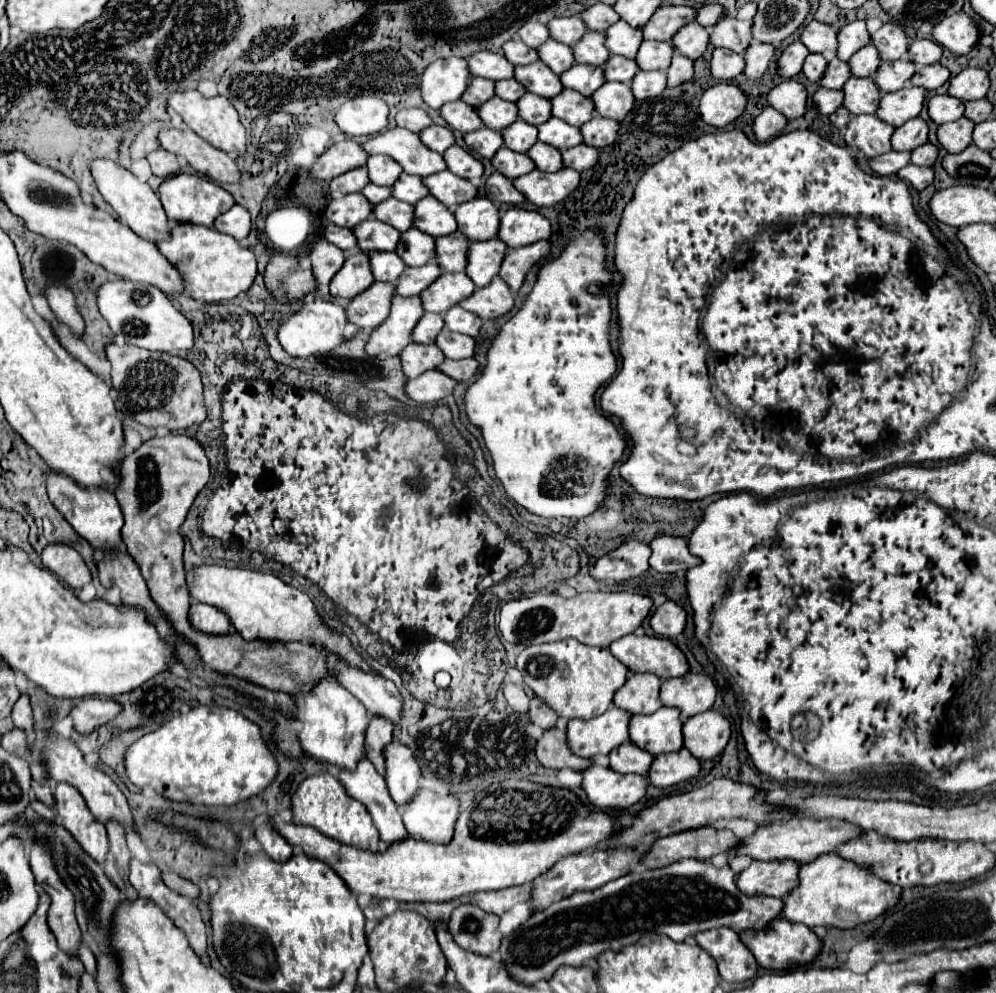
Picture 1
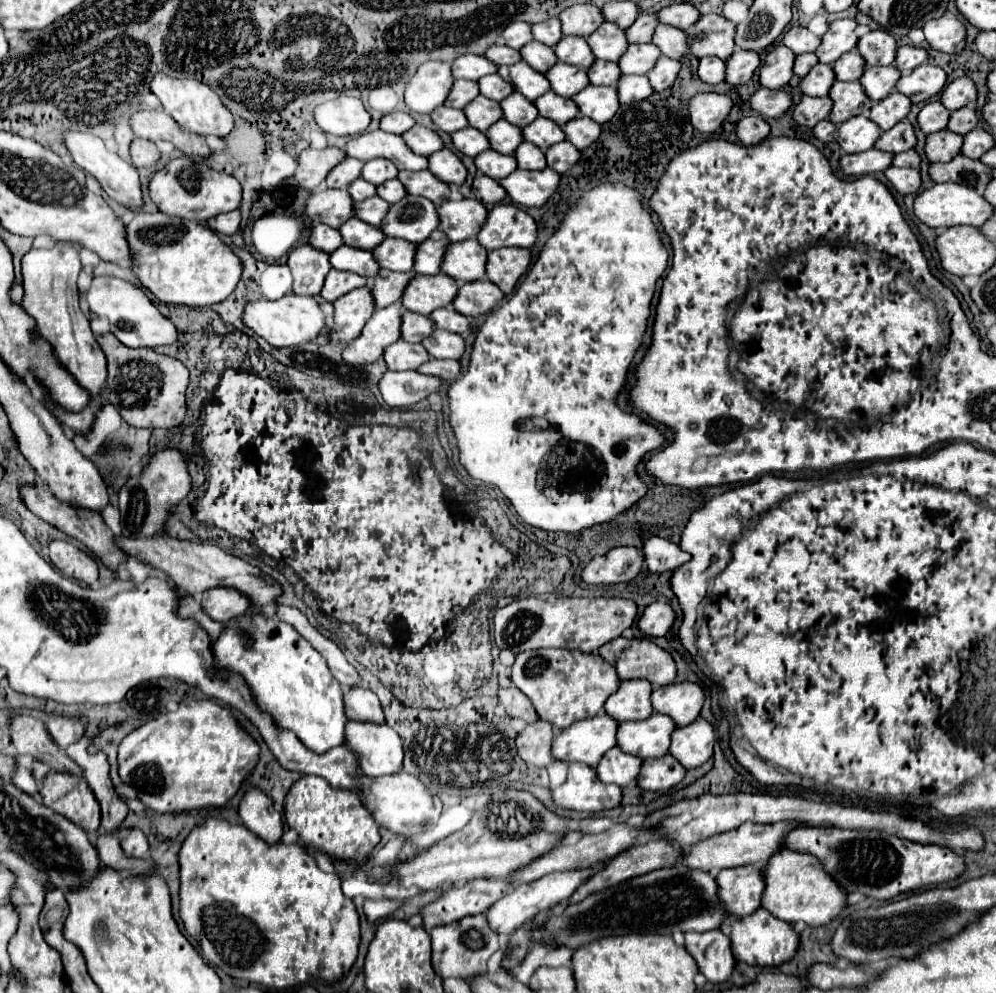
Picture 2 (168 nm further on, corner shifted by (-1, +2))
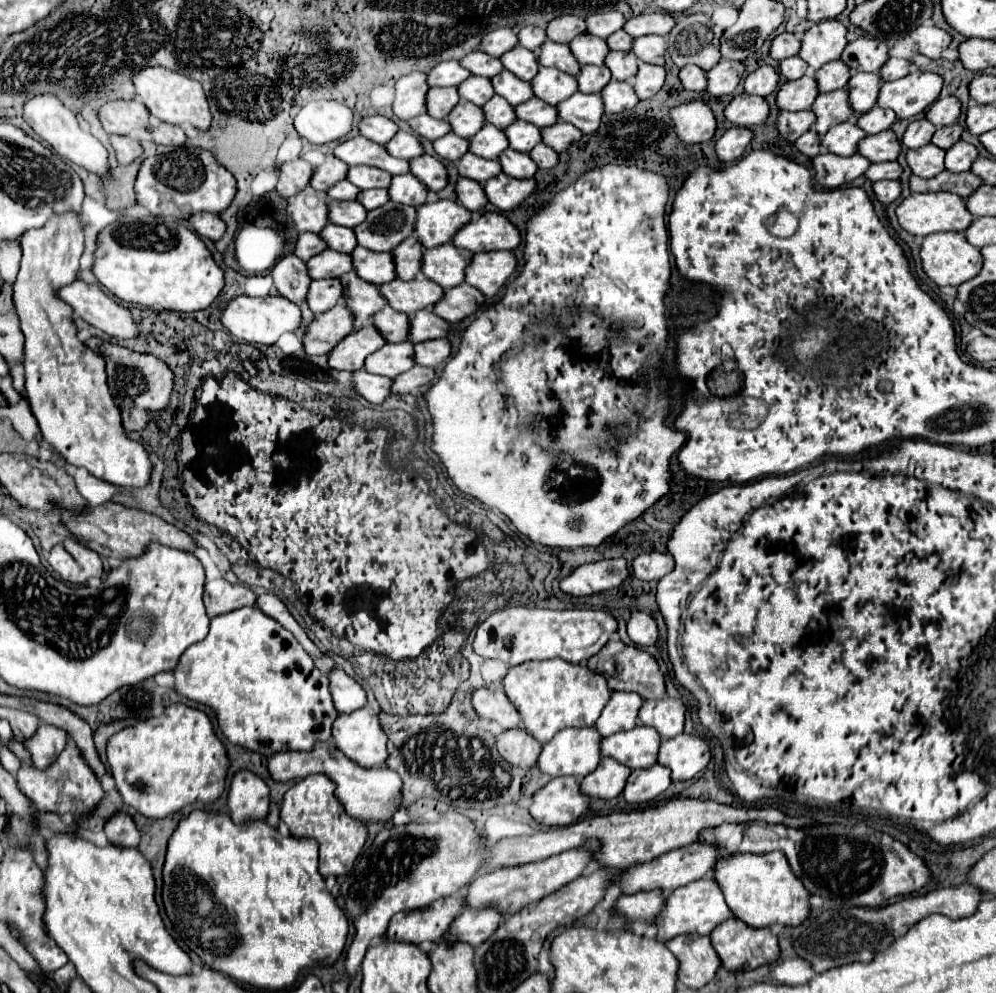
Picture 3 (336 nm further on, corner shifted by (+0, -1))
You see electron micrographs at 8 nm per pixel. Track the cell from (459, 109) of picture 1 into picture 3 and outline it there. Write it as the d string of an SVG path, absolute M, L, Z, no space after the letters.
M422 114L422 116L418 116L418 118L412 118L412 120L408 120L408 124L410 124L420 136L424 136L424 138L428 138L428 140L438 140L438 138L442 138L444 134L452 132L450 122L432 118L430 114Z

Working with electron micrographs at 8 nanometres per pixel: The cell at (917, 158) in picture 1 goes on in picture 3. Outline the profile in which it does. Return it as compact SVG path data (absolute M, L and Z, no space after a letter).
M894 160L894 162L872 164L864 176L868 176L872 182L876 182L876 180L896 180L896 178L900 178L900 174L902 174L902 166Z

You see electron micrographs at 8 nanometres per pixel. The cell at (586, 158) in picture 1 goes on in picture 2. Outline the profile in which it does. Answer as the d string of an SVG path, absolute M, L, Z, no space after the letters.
M555 143L545 151L547 157L547 167L557 171L559 175L569 171L577 161L579 161L579 149L575 149L571 143Z

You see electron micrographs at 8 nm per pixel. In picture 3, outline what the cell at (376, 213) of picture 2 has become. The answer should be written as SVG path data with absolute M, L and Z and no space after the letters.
M330 200L330 222L356 228L366 220L366 208L354 200L354 202L340 202L340 200Z

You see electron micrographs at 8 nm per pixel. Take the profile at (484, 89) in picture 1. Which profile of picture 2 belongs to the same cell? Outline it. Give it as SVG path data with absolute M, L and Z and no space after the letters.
M459 79L459 81L455 81L455 87L451 87L449 97L447 97L447 101L443 105L453 107L453 109L463 109L477 95L479 95L479 87L477 87L475 81Z

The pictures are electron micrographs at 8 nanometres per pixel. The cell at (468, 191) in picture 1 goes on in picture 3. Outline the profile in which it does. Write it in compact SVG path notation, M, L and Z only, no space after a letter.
M400 174L392 176L392 184L388 188L392 202L402 202L410 206L422 206L426 204L428 188L414 178L414 174Z

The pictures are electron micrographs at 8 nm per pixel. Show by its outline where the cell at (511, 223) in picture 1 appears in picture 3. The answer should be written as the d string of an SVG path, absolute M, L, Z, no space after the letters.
M498 210L486 212L480 220L468 222L452 240L458 248L478 252L514 250L522 242L520 230Z

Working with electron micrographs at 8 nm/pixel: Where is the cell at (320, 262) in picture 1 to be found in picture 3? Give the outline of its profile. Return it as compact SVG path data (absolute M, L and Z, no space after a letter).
M286 254L272 270L276 288L282 296L286 296L294 304L306 302L306 294L310 288L310 274L306 262L302 262L296 254Z

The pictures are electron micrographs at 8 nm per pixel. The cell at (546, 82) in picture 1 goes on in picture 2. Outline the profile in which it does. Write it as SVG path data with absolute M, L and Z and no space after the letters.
M519 61L515 65L503 65L497 71L507 83L513 85L513 89L521 95L525 95L529 101L535 101L539 95L549 91L549 83L545 79L545 75L535 73L531 67L527 67L527 63Z

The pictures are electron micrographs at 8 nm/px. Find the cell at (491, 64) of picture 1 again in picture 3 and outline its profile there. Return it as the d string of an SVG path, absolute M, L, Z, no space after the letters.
M450 60L450 62L440 62L430 70L428 82L430 86L460 86L470 76L472 76L470 70L466 70L460 62Z

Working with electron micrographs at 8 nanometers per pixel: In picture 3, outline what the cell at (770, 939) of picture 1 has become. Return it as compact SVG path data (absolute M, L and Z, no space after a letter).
M730 918L722 924L718 924L712 934L712 946L716 948L722 966L726 970L756 970L760 966L768 966L774 964L780 956L780 948L778 948L778 936L774 936L770 932L770 928L752 928L746 922L740 922L738 918Z

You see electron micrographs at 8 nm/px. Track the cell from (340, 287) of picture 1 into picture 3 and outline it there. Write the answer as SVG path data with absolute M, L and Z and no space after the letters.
M340 278L314 280L310 284L310 292L308 292L306 302L314 314L320 314L320 312L326 312L332 306L336 306L342 296L344 296L344 286L342 286Z

